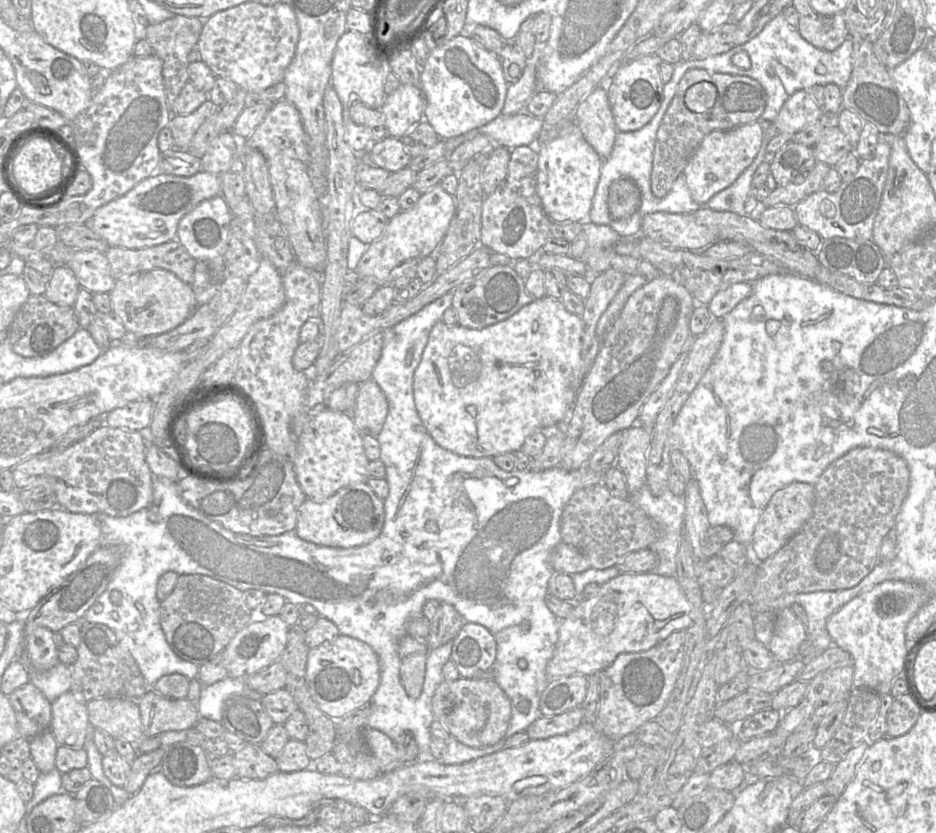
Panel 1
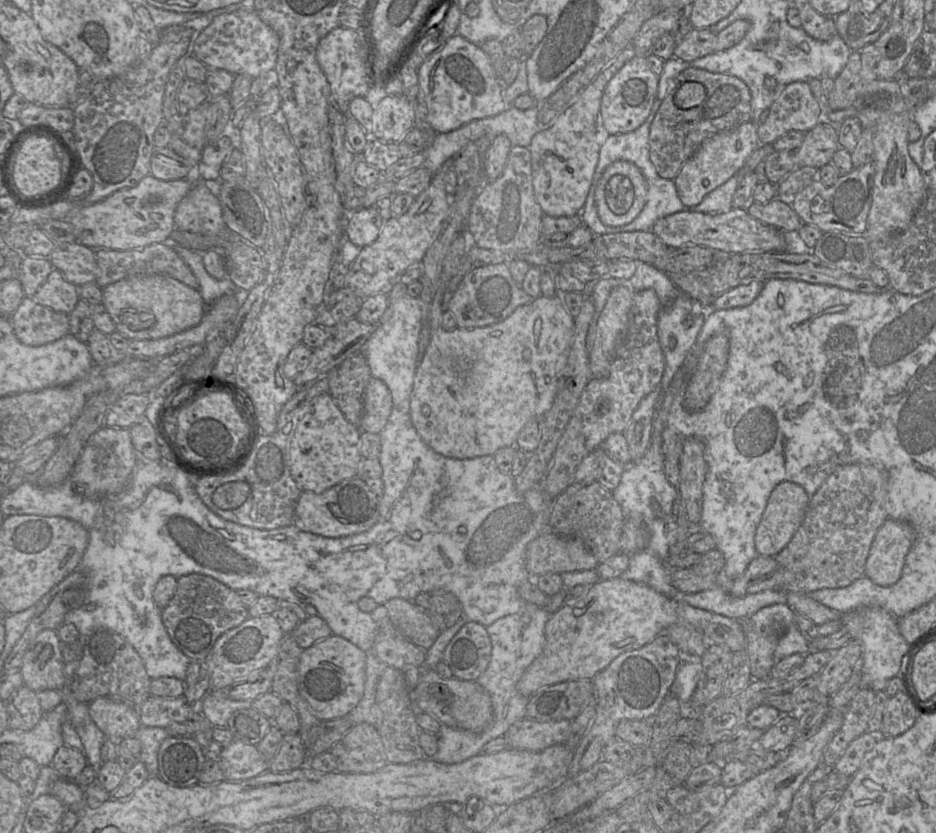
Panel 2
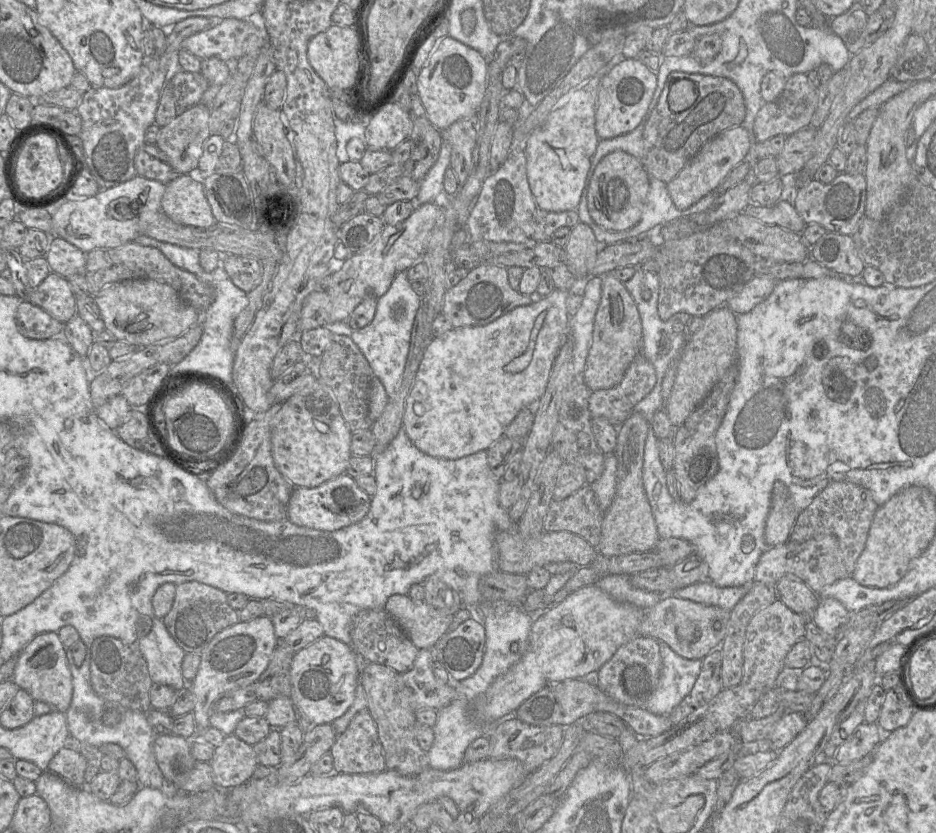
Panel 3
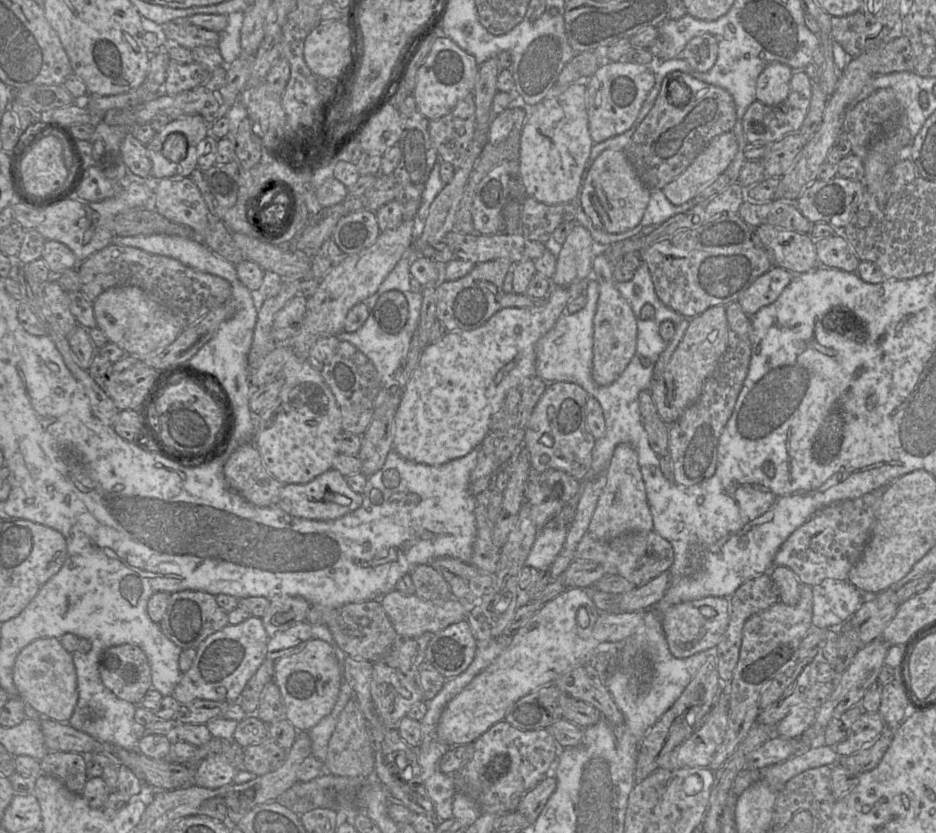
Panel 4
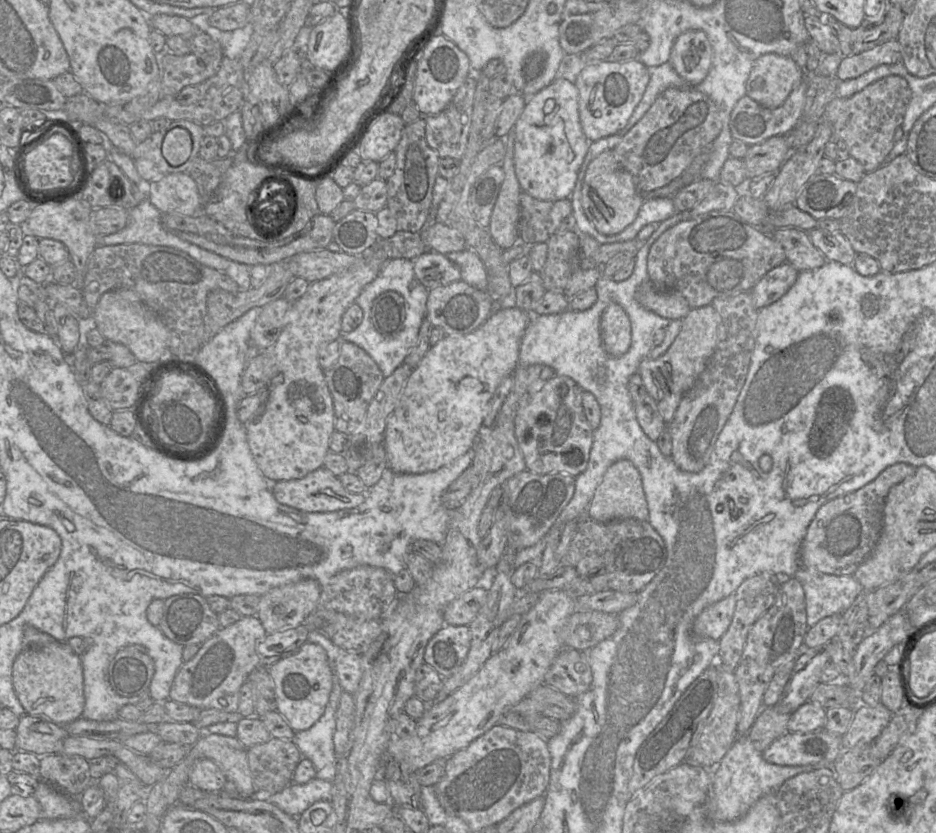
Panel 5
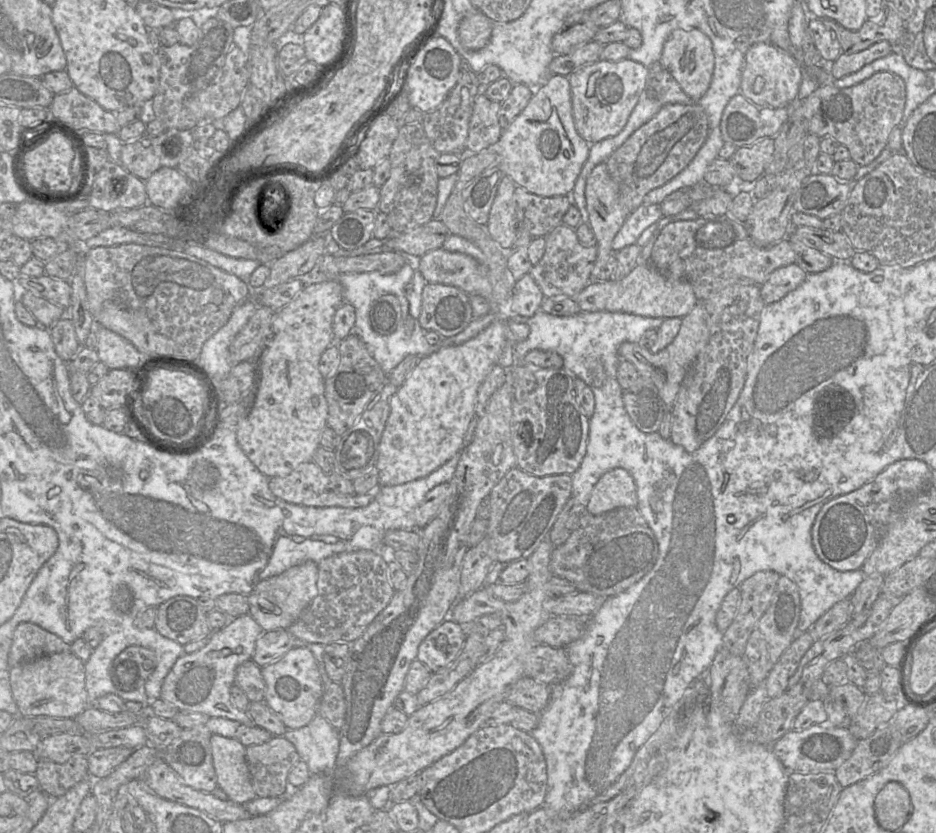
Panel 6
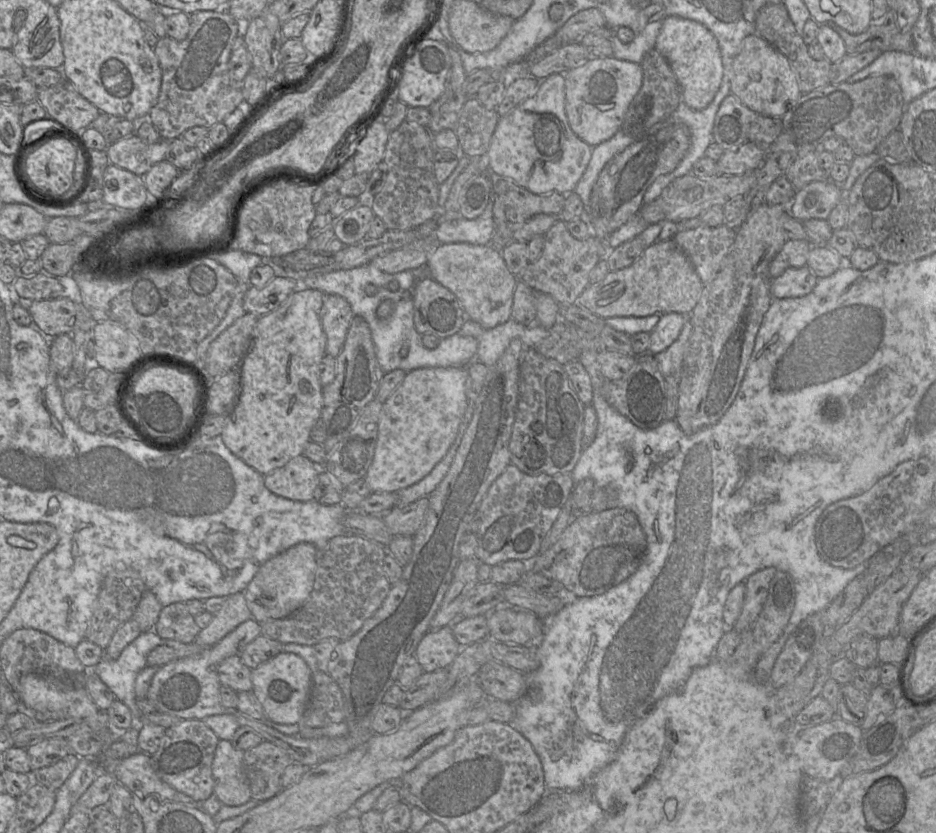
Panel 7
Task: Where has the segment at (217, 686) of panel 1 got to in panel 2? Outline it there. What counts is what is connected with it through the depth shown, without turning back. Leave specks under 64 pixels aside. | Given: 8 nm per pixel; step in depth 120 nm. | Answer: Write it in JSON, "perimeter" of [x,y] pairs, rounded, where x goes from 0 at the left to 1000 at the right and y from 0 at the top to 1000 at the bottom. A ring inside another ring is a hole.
{"perimeter":[[[223,830],[212,850],[229,873],[243,873],[247,857],[259,850],[269,848],[270,840],[247,840],[243,837],[232,837],[228,830]]]}

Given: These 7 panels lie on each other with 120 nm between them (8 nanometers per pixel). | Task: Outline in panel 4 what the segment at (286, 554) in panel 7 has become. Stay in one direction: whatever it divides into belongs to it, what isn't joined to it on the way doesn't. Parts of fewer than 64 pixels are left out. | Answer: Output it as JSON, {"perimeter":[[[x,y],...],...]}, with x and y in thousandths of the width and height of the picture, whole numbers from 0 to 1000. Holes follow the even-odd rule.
{"perimeter":[[[298,714],[288,719],[288,727],[279,742],[287,765],[327,744],[332,725],[321,715]]]}

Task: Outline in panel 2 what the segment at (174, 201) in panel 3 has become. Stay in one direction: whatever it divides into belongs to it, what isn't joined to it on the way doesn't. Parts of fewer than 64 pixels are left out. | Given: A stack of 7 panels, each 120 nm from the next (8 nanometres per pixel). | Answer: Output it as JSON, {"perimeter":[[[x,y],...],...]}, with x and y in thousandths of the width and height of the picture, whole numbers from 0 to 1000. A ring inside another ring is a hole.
{"perimeter":[[[214,216],[207,221],[201,233],[190,245],[186,256],[187,274],[215,281],[231,281],[239,275],[235,241],[229,233],[229,226],[222,226],[218,217],[220,216]]]}

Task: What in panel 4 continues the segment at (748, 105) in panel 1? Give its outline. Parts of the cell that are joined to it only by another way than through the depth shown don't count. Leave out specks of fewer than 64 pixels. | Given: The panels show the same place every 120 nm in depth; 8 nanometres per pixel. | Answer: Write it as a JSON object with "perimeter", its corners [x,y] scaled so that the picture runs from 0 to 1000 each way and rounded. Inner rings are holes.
{"perimeter":[[[719,85],[708,95],[699,127],[681,152],[667,182],[693,228],[708,228],[734,203],[763,166],[782,157],[786,144],[786,126],[777,108],[732,86]],[[719,97],[730,98],[737,107],[738,116],[734,125],[721,127],[715,121],[715,102]]]}

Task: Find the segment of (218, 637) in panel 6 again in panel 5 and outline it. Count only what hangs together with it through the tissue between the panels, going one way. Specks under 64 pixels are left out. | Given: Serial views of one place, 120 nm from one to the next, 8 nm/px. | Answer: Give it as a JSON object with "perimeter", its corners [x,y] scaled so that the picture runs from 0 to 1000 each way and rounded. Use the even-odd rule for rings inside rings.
{"perimeter":[[[275,739],[259,741],[248,750],[236,754],[215,776],[210,785],[191,802],[182,827],[181,839],[210,848],[252,856],[255,828],[266,809],[279,798],[276,772],[285,762]]]}

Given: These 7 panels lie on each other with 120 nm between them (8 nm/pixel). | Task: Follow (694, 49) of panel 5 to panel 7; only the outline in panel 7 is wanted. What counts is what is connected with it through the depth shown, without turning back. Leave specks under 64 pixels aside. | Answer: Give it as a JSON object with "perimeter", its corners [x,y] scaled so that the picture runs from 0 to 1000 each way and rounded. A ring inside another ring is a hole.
{"perimeter":[[[714,19],[708,24],[700,58],[713,71],[728,107],[729,121],[740,132],[754,130],[763,119],[772,94],[772,76],[767,49],[751,29]]]}

